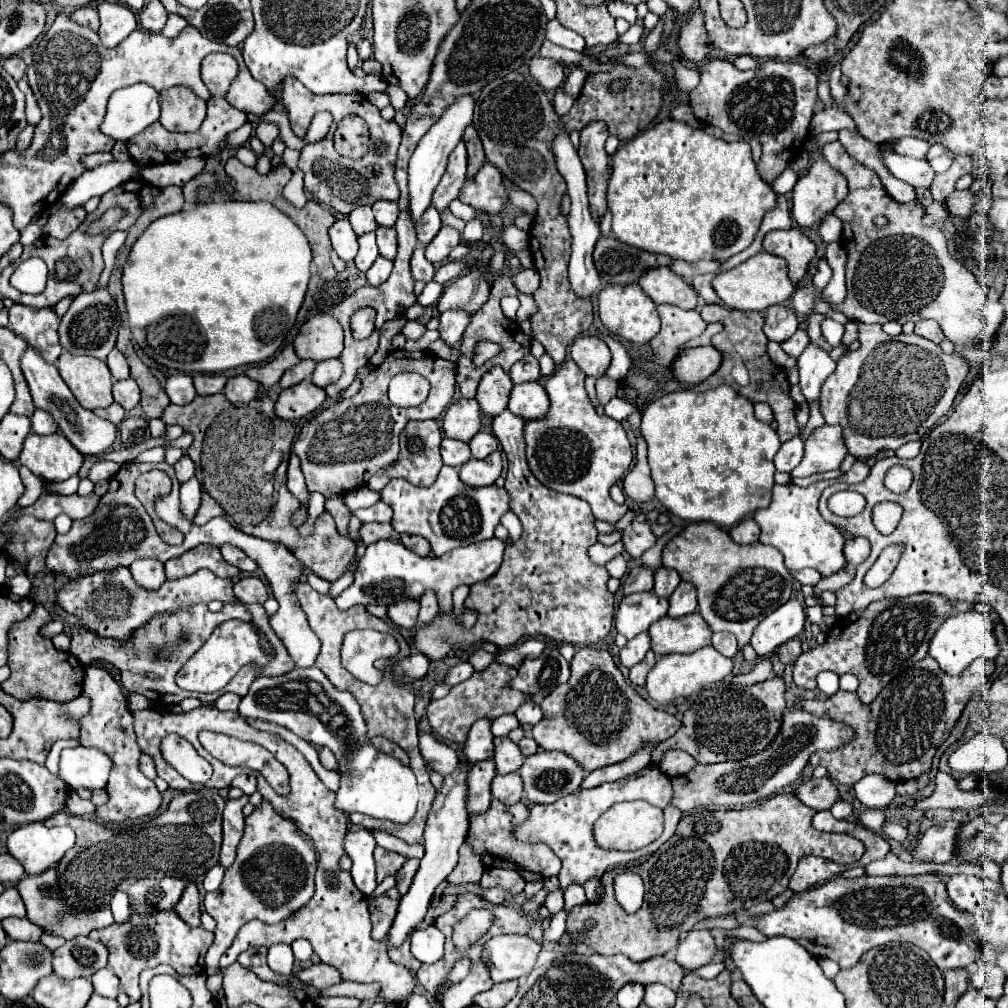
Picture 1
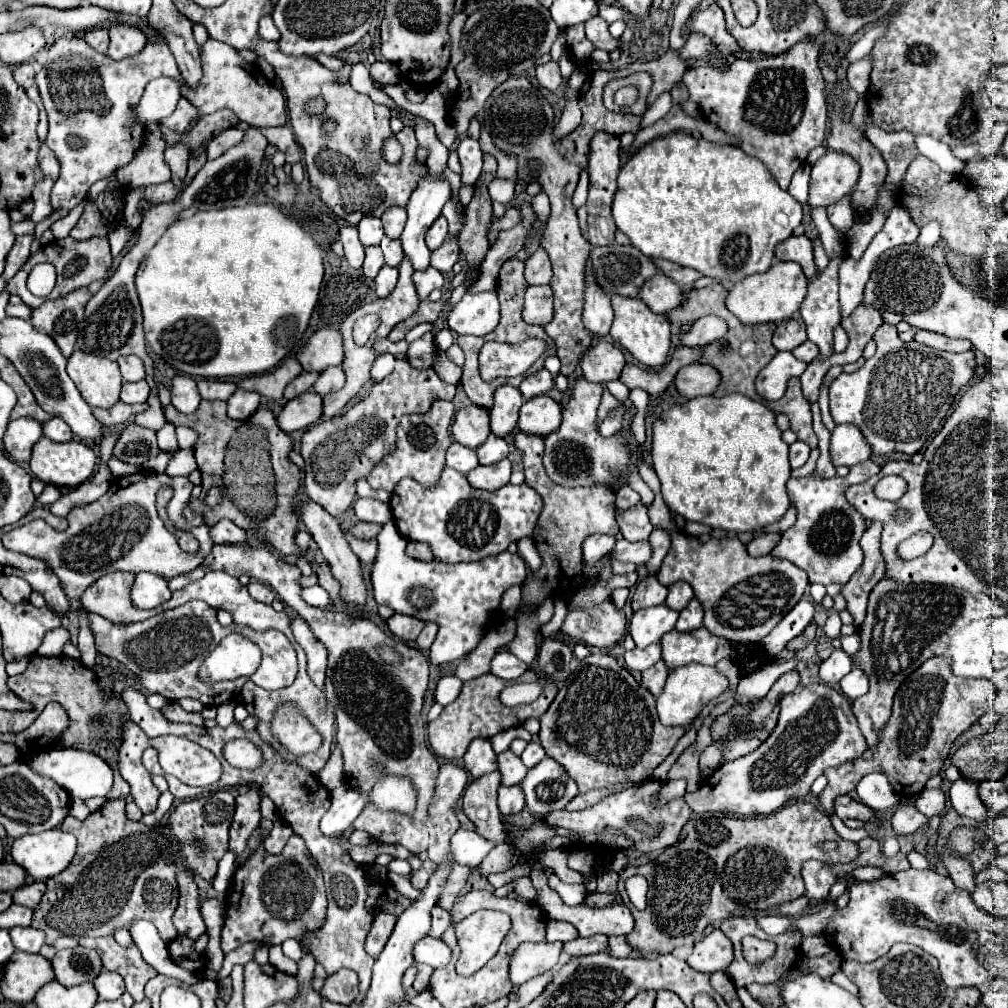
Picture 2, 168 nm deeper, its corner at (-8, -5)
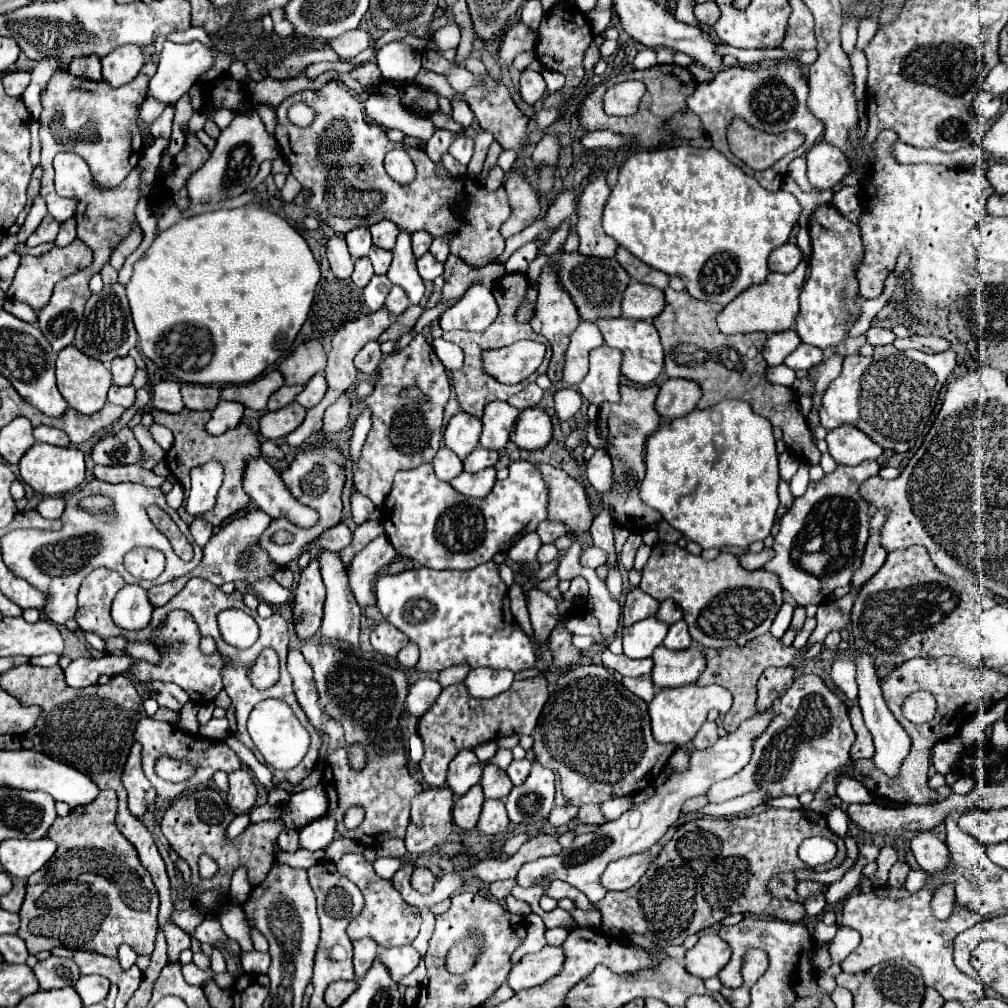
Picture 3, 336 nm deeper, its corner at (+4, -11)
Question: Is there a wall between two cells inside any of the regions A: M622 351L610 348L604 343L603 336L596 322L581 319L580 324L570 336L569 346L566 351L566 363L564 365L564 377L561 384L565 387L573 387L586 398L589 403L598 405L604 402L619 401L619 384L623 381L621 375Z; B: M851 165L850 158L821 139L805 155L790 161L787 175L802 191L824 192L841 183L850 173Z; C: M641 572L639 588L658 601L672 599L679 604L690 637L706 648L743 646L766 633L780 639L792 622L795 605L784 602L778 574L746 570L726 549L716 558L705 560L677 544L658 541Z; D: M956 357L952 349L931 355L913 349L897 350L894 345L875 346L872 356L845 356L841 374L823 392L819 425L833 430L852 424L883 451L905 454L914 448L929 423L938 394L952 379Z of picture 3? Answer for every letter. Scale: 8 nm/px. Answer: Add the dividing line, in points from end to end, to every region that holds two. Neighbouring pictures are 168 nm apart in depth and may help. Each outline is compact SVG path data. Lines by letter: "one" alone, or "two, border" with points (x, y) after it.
A: two, border (604, 343), (595, 347), (588, 354), (588, 367), (586, 373), (576, 385), (577, 388)
B: two, border (805, 155), (805, 175), (808, 184), (817, 191)
C: two, border (783, 601), (769, 627), (769, 632)
D: one

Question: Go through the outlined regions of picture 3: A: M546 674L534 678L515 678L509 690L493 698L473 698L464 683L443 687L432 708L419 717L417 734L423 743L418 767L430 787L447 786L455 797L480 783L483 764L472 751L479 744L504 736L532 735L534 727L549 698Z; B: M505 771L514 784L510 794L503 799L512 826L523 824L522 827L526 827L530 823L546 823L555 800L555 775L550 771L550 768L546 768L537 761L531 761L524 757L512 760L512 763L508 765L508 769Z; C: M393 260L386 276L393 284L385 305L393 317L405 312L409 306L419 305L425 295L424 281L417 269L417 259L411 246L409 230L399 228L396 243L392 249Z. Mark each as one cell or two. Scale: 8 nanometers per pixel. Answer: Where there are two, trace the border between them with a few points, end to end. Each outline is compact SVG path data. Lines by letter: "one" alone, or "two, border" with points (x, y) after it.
A: two, border (472, 749), (462, 749), (449, 762), (444, 781), (446, 783)
B: two, border (533, 761), (525, 780), (514, 786)
C: two, border (393, 285), (396, 284), (405, 291), (410, 305)

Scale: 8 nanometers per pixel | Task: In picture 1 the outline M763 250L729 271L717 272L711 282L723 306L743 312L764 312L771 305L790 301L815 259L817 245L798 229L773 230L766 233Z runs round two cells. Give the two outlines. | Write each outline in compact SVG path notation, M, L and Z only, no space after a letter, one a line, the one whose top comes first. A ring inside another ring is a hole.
M798 229L773 230L766 233L762 243L764 252L783 257L787 263L788 278L800 285L815 259L817 245Z
M764 250L729 271L717 272L711 284L723 306L743 312L764 312L771 305L788 302L796 288L788 278L786 260Z

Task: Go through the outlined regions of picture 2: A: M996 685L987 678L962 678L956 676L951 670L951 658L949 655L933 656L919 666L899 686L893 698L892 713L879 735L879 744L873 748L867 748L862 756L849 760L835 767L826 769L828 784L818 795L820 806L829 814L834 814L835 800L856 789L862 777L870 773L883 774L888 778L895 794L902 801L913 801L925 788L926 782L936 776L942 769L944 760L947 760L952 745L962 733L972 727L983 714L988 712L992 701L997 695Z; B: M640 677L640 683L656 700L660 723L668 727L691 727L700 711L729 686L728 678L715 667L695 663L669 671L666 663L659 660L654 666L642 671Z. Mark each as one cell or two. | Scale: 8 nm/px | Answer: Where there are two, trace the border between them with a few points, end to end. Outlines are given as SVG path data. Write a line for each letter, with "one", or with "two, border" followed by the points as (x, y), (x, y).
A: one
B: two, border (669, 671), (664, 685), (657, 699)

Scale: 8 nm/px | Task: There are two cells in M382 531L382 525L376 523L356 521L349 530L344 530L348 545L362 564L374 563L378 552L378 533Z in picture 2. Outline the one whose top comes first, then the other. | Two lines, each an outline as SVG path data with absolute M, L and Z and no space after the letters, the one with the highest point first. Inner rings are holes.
M356 521L351 528L349 528L350 535L359 540L377 539L378 533L382 531L382 525L376 523Z
M344 530L344 534L346 537L346 541L348 545L353 548L354 553L360 559L362 564L370 564L374 563L376 559L376 555L378 552L378 542L377 539L370 540L359 540L359 538L353 538L350 535L348 530Z

